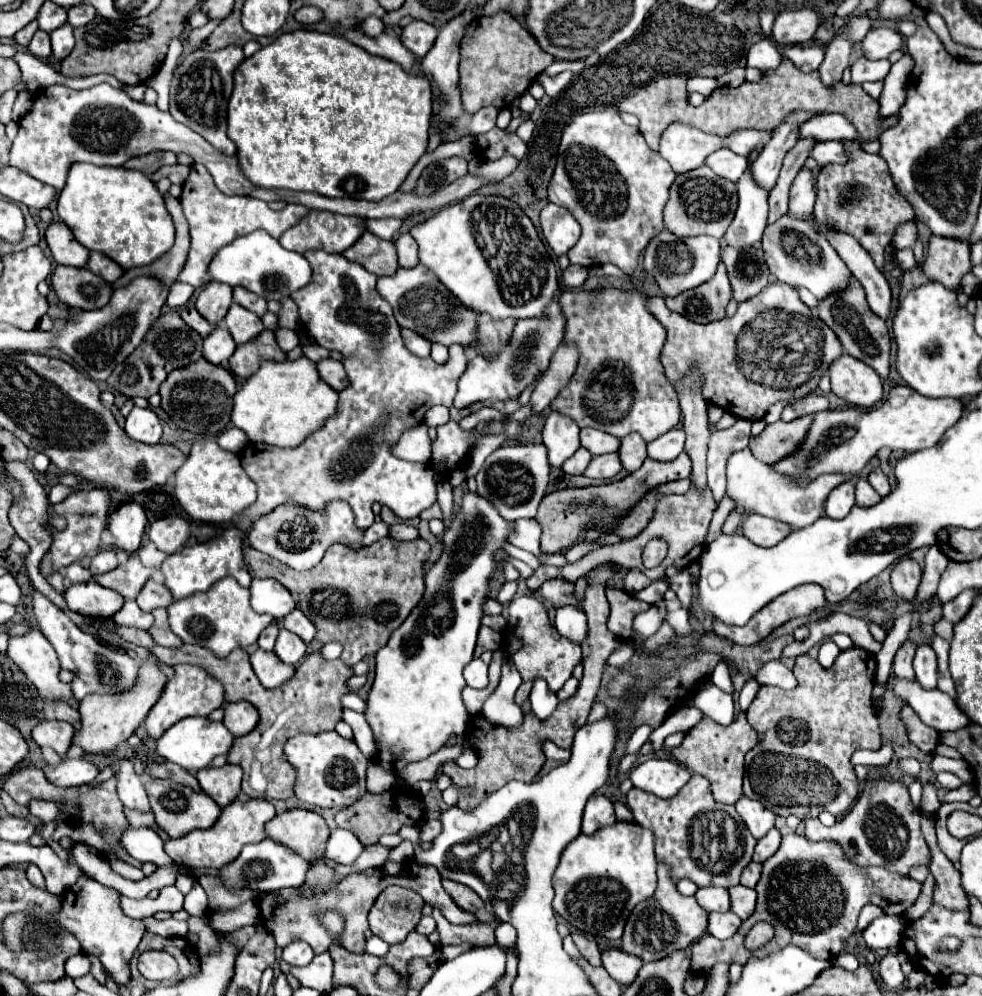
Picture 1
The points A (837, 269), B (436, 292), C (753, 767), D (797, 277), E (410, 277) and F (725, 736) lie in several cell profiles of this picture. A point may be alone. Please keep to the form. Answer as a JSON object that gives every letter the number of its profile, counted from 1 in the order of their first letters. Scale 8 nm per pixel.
{"A":1,"B":2,"C":3,"D":1,"E":2,"F":4}

